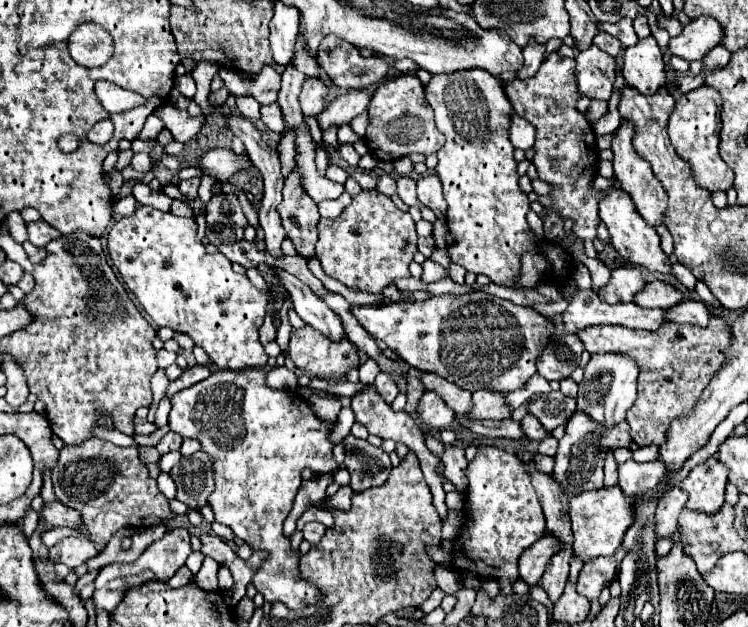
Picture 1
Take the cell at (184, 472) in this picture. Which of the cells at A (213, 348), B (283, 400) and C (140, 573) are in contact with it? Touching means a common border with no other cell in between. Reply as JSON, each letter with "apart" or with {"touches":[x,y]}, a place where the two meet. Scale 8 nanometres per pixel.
{"A":"apart","B":{"touches":[213,473]},"C":"apart"}

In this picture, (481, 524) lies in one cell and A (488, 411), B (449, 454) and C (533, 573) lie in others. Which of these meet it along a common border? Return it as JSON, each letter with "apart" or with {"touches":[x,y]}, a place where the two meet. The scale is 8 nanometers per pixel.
{"A":"apart","B":{"touches":[466,477]},"C":{"touches":[525,549]}}

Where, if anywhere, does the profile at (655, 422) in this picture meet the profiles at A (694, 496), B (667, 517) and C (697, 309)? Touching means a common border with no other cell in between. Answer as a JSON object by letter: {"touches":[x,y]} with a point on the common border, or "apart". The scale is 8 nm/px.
{"A":"apart","B":"apart","C":{"touches":[692,323]}}

